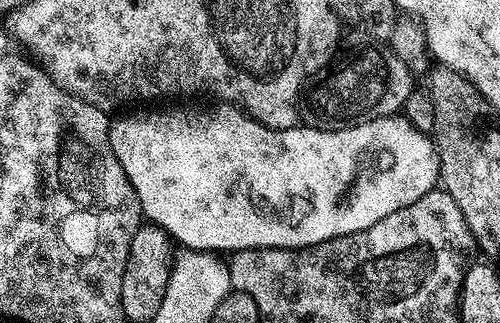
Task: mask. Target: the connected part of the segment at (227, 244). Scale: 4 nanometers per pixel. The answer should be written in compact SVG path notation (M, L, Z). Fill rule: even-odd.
M217 104L211 109L154 109L151 113L130 113L127 117L110 121L110 149L138 197L143 218L163 229L179 246L187 249L199 249L215 255L233 255L242 249L303 249L340 235L364 231L364 227L372 227L372 223L380 223L384 215L392 215L392 211L408 207L408 203L414 203L439 184L438 155L433 140L425 132L414 128L405 116L372 119L347 129L270 129L233 104Z

